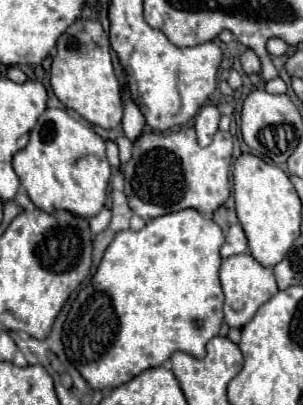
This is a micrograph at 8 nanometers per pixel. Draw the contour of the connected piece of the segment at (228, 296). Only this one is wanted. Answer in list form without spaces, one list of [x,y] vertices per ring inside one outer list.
[[[241,253],[241,255],[231,255],[223,259],[221,263],[221,287],[225,293],[225,323],[229,327],[241,329],[249,319],[255,315],[257,307],[261,307],[265,301],[269,301],[279,289],[275,283],[275,275],[271,267],[261,265],[257,259],[253,259],[251,253]]]

